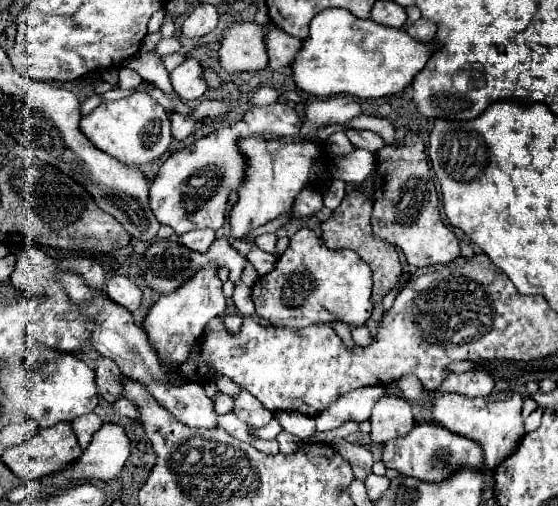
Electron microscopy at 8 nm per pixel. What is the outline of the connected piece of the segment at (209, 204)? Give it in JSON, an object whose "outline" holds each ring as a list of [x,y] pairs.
{"outline":[[[272,103],[268,107],[254,107],[244,119],[224,125],[214,133],[208,133],[196,141],[196,145],[172,153],[150,185],[150,209],[162,225],[170,225],[176,235],[192,229],[220,229],[226,219],[226,205],[232,191],[240,191],[248,167],[246,155],[240,151],[240,139],[250,135],[300,135],[302,121],[292,107],[284,103]]]}

